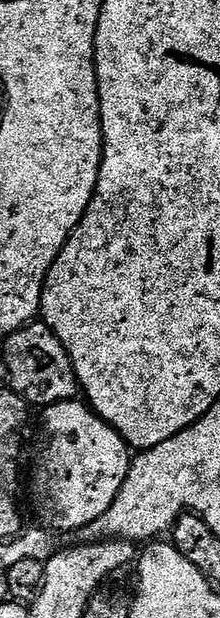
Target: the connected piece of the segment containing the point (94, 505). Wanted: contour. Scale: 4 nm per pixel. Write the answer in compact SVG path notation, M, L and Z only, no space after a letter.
M81 399L51 404L44 416L46 453L34 472L34 508L51 533L81 533L116 502L116 494L128 478L132 452L122 436Z

